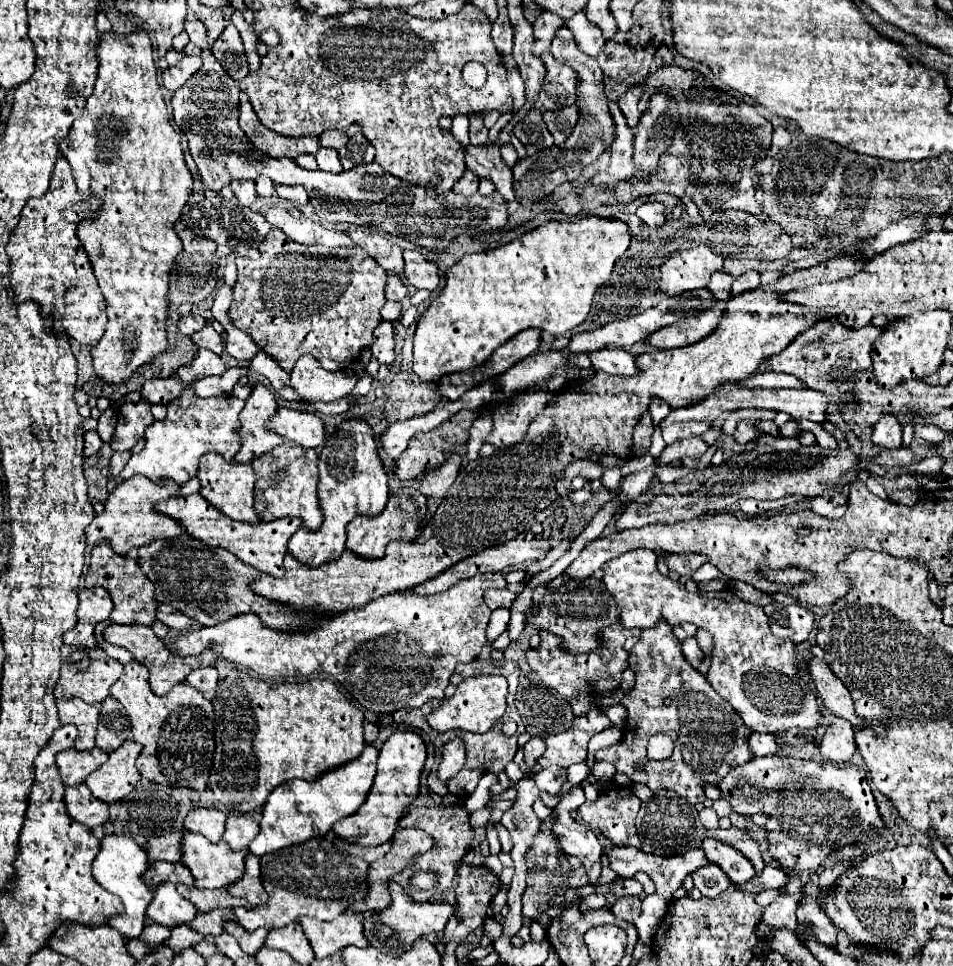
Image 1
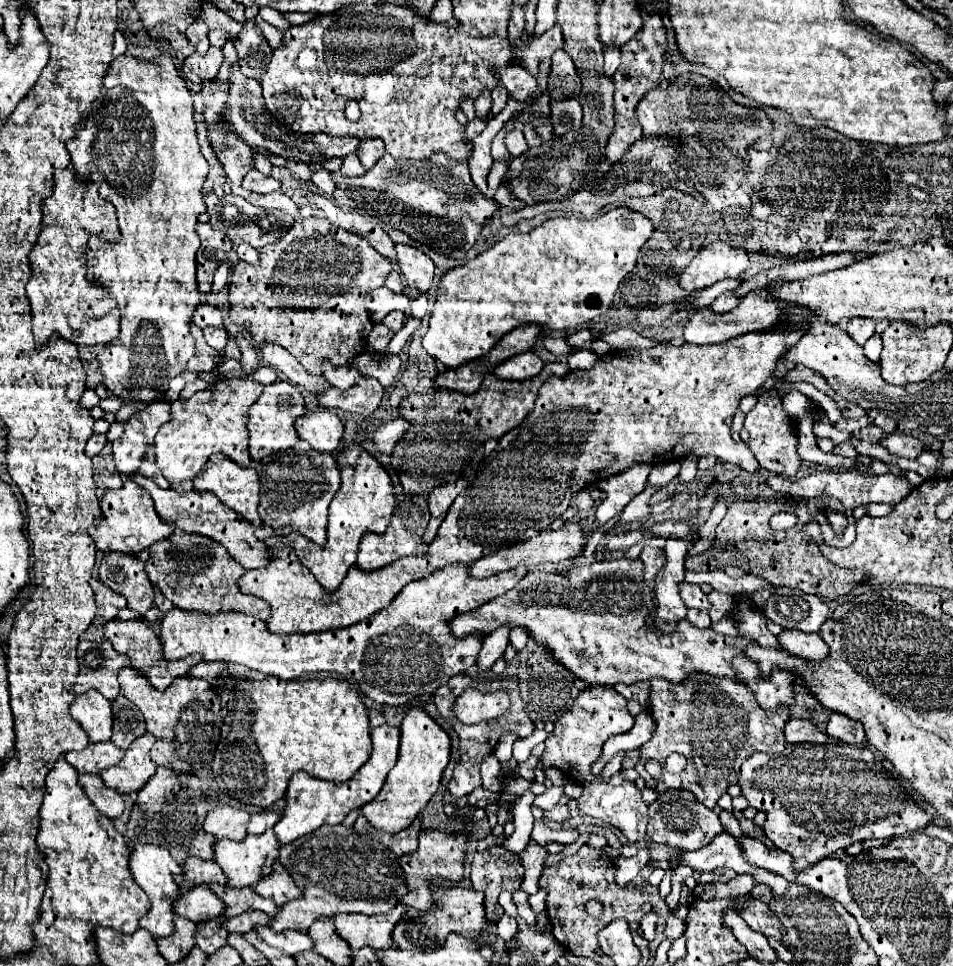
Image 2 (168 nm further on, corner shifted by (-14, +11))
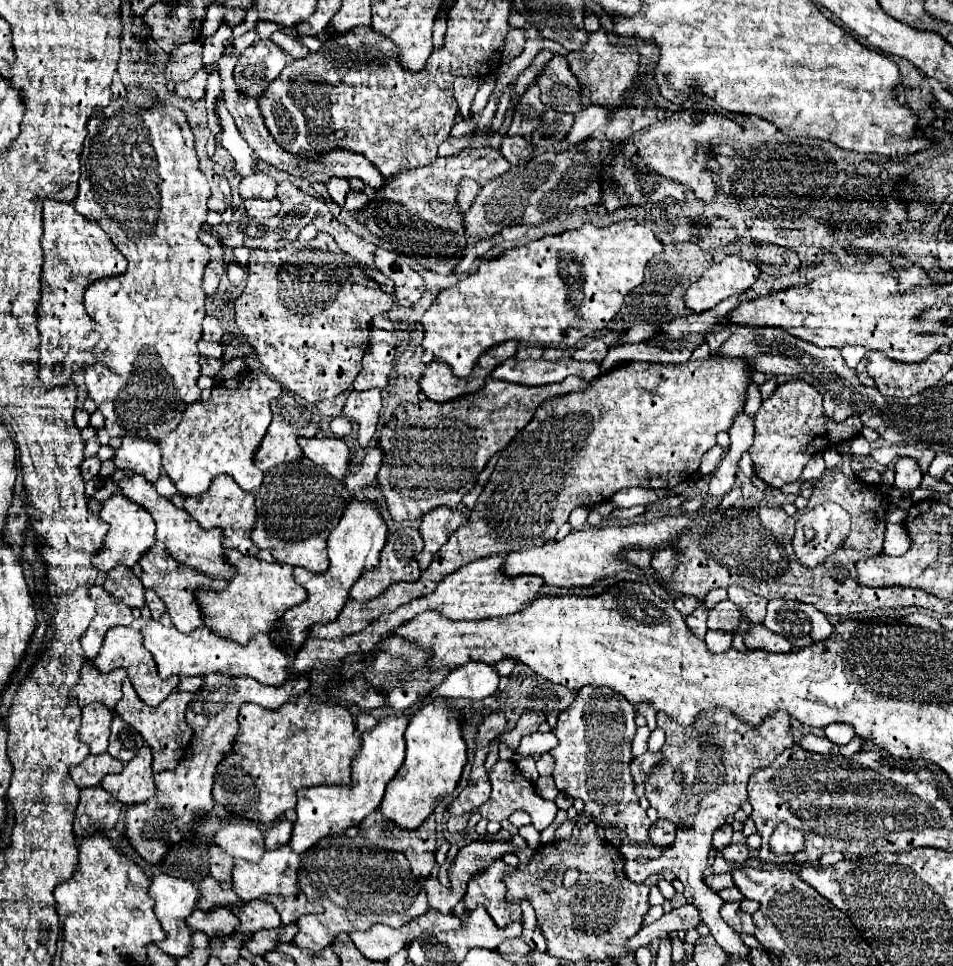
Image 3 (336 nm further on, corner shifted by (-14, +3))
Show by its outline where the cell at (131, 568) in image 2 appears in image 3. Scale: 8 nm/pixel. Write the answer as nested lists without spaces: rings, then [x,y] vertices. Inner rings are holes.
[[[118,566],[112,572],[108,572],[104,590],[130,608],[142,608],[146,604],[142,582],[126,566]]]

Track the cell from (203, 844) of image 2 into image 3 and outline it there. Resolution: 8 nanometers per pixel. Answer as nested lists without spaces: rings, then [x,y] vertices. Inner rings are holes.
[[[212,846],[210,848],[210,876],[220,880],[220,882],[232,882],[232,868],[236,864],[236,860],[226,854],[220,846]]]

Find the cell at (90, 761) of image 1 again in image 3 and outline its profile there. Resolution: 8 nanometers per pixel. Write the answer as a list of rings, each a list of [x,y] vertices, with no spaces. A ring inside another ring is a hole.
[[[104,752],[98,756],[90,754],[82,764],[70,770],[70,776],[78,788],[88,788],[88,786],[98,786],[104,776],[118,772],[122,772],[122,762],[110,758],[108,752]]]

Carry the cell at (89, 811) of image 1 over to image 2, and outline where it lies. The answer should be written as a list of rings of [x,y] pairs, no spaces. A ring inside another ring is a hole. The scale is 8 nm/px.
[[[78,776],[78,784],[84,788],[86,796],[90,798],[90,802],[98,808],[98,812],[102,812],[104,816],[108,816],[110,820],[118,818],[124,812],[124,798],[110,790],[100,776]]]

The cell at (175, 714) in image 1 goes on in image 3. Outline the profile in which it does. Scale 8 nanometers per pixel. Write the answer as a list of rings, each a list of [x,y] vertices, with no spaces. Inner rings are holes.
[[[128,678],[122,682],[122,692],[124,692],[122,700],[114,706],[116,716],[120,716],[130,726],[134,726],[140,732],[140,736],[144,738],[144,742],[150,746],[150,750],[154,754],[154,772],[174,770],[178,766],[178,762],[182,760],[182,756],[186,754],[186,746],[190,744],[190,728],[184,722],[184,710],[188,706],[192,694],[190,692],[174,692],[166,698],[166,702],[152,708],[138,700]]]

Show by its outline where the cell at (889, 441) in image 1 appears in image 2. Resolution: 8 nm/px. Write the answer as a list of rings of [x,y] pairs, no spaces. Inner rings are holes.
[[[886,434],[880,438],[880,444],[886,446],[892,454],[906,456],[910,460],[914,460],[922,452],[922,442],[908,434]]]

